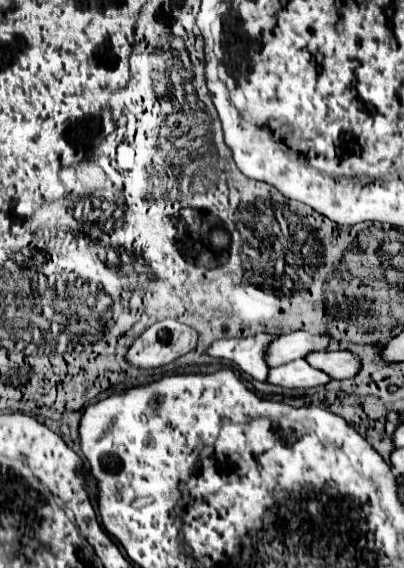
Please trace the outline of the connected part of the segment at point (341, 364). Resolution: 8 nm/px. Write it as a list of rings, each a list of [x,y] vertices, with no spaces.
[[[350,350],[314,352],[314,354],[310,354],[308,362],[312,366],[316,366],[318,370],[324,370],[326,374],[330,374],[332,378],[338,378],[338,380],[354,378],[362,370],[360,356],[354,354],[354,352],[350,352]]]

